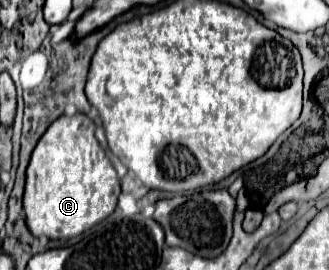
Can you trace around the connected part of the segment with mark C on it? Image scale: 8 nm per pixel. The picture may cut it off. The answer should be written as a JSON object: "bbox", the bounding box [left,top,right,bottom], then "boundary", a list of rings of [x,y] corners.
{"bbox":[23,114,119,238],"boundary":[[[85,114],[61,116],[37,142],[27,166],[23,194],[29,230],[47,238],[73,238],[105,220],[117,206],[119,178],[95,138],[95,124]]]}

